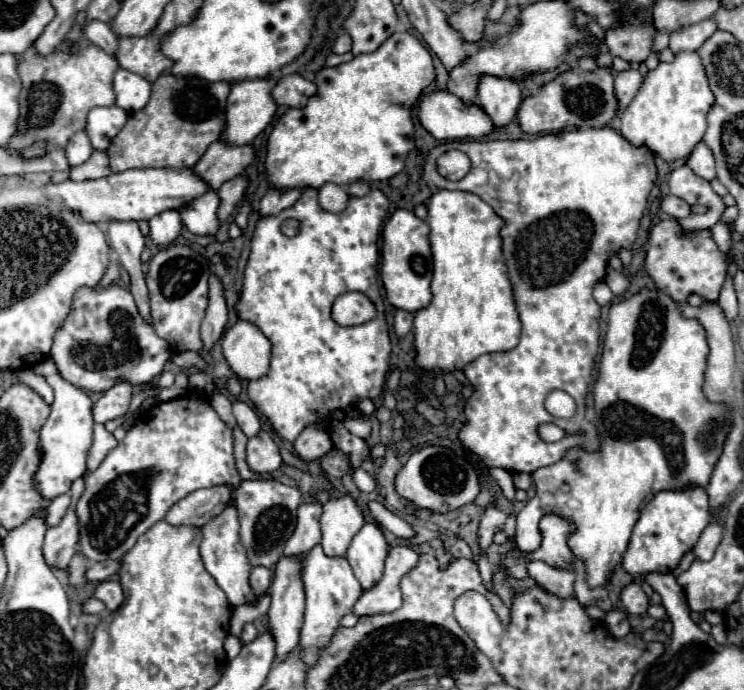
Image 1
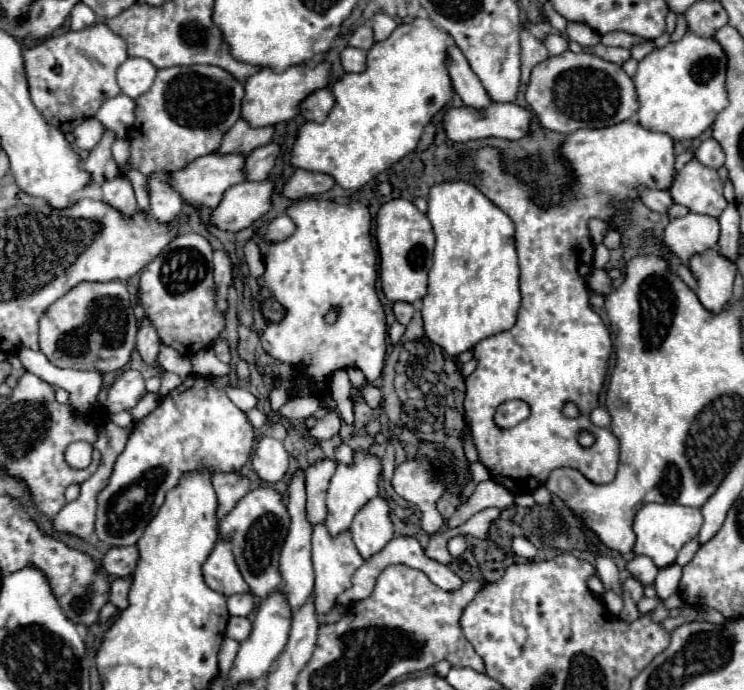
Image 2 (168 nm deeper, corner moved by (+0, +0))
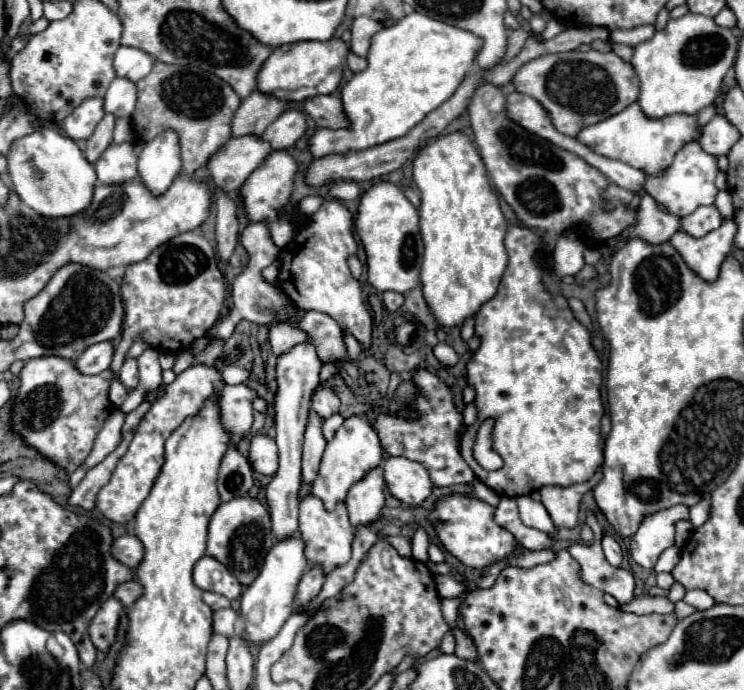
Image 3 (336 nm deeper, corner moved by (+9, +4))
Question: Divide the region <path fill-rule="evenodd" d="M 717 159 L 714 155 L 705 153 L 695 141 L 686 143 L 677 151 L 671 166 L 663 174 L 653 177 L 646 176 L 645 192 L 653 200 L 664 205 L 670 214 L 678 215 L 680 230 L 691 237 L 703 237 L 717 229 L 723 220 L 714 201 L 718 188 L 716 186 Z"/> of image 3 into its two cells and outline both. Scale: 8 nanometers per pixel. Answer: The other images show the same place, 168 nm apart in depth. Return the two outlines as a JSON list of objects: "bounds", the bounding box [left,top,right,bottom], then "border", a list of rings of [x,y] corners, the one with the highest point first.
[{"bounds":[645,141,720,218],"border":[[[690,141],[677,151],[671,166],[663,174],[656,177],[646,176],[645,192],[664,205],[670,214],[680,218],[694,213],[698,207],[713,205],[718,192],[716,176],[720,171],[717,159],[718,157],[705,153],[695,141]]]},{"bounds":[679,205,723,237],"border":[[[715,205],[698,207],[694,213],[679,218],[680,230],[691,237],[703,237],[717,229],[723,220]]]}]

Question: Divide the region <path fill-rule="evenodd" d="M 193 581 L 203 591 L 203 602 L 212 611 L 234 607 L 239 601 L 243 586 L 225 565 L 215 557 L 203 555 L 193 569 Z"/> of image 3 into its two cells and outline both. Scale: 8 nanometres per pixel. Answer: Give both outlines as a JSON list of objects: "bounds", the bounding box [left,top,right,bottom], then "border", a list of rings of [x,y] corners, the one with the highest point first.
[{"bounds":[193,555,243,602],"border":[[[203,555],[193,569],[193,581],[203,592],[211,591],[227,597],[233,602],[239,601],[243,586],[225,565],[215,557]]]},{"bounds":[203,591,234,611],"border":[[[211,591],[203,592],[203,602],[211,607],[212,611],[218,611],[218,609],[226,609],[234,607],[234,602],[227,599],[227,597],[219,595],[219,593],[213,593]]]}]

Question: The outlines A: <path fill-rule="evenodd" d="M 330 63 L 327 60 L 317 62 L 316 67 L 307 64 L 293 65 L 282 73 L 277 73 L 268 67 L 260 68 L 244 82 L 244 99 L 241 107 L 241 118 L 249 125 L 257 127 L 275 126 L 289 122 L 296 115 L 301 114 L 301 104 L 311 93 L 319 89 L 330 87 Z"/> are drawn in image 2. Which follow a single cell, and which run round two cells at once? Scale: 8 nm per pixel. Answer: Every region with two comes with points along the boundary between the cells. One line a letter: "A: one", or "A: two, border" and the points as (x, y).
A: one

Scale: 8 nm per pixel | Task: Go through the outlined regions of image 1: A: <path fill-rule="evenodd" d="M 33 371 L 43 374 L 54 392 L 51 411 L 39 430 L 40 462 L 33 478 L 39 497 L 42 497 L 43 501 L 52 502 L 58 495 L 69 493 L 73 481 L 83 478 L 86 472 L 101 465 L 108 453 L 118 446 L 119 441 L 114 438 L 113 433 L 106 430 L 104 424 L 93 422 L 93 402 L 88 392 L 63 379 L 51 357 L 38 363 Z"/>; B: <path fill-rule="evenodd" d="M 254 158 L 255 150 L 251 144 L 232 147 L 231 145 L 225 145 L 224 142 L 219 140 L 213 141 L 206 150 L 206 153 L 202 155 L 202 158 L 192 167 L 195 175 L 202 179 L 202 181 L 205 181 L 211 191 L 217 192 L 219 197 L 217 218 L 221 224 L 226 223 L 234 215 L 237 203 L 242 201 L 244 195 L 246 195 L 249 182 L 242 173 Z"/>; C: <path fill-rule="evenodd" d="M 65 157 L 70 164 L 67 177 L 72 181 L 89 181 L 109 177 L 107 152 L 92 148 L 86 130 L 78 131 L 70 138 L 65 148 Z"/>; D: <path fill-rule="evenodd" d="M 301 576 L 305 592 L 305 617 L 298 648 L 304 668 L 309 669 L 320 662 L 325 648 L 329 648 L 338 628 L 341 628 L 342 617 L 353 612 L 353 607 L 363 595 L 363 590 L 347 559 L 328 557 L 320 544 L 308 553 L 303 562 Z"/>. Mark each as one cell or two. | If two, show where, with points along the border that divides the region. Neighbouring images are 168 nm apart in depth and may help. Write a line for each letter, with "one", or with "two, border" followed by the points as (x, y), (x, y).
A: two, border (95, 424), (92, 429), (92, 441), (86, 459), (87, 471)
B: two, border (241, 175), (226, 180), (217, 191)
C: two, border (94, 149), (86, 160), (70, 168)
D: one

